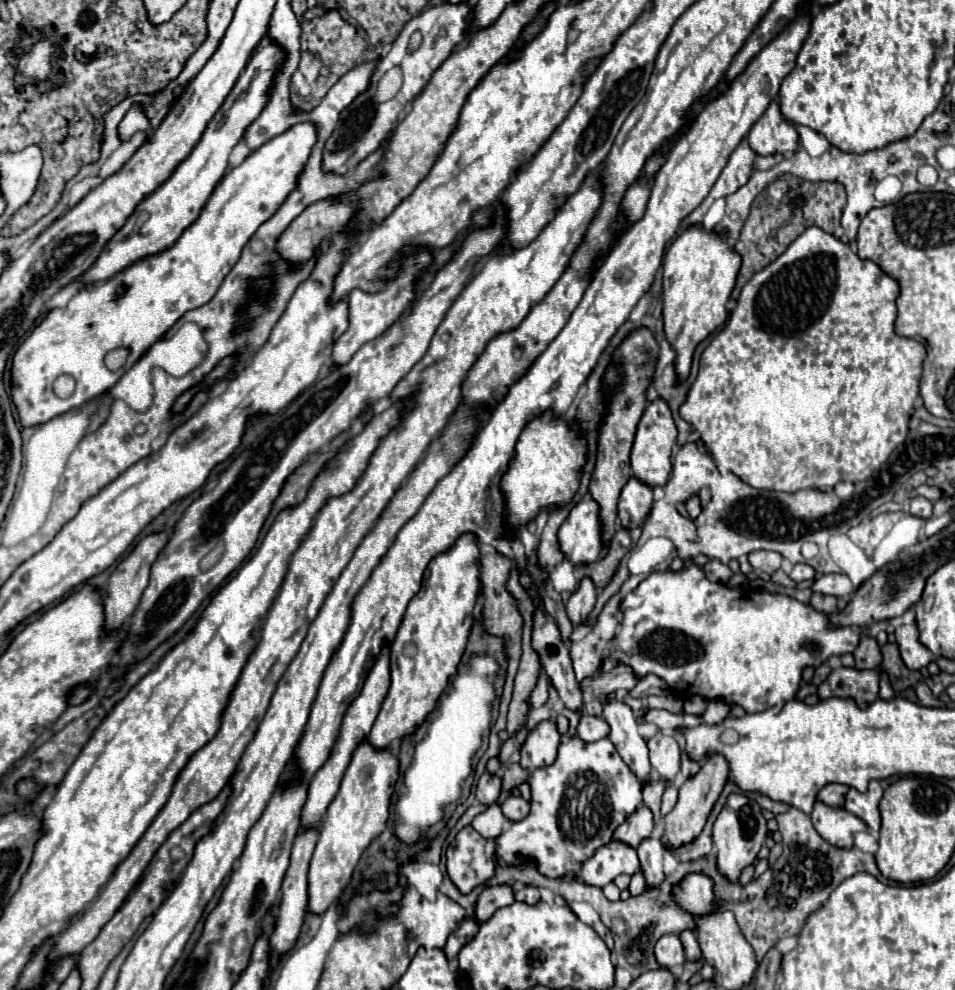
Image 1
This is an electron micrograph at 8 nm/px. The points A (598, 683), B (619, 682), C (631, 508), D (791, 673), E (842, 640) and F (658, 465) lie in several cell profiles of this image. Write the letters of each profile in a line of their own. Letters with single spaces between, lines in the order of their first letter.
A B
C
D E
F

